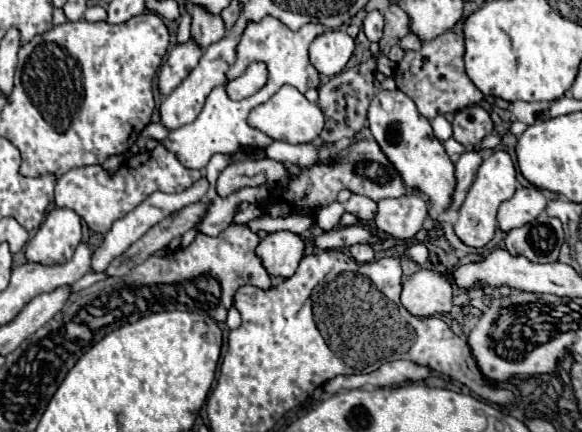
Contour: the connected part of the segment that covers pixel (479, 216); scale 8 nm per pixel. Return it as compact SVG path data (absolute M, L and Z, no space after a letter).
M495 149L481 163L481 167L477 171L477 179L475 179L473 187L469 189L469 193L467 193L467 197L465 197L465 201L463 201L461 209L459 209L459 221L455 225L457 237L469 247L485 247L495 235L499 205L503 201L511 199L515 189L517 189L517 179L515 179L513 161L511 161L509 153L505 153L501 149Z

